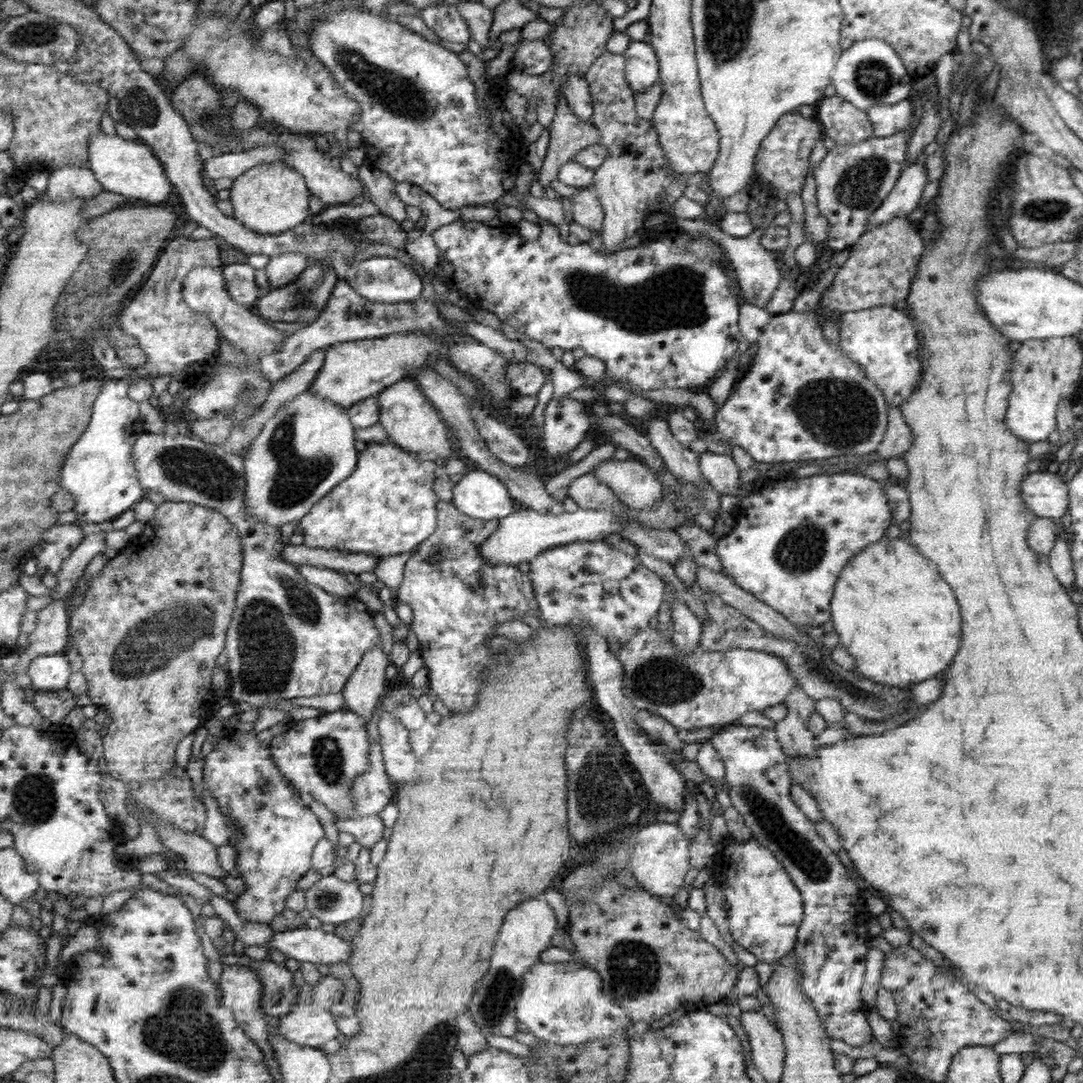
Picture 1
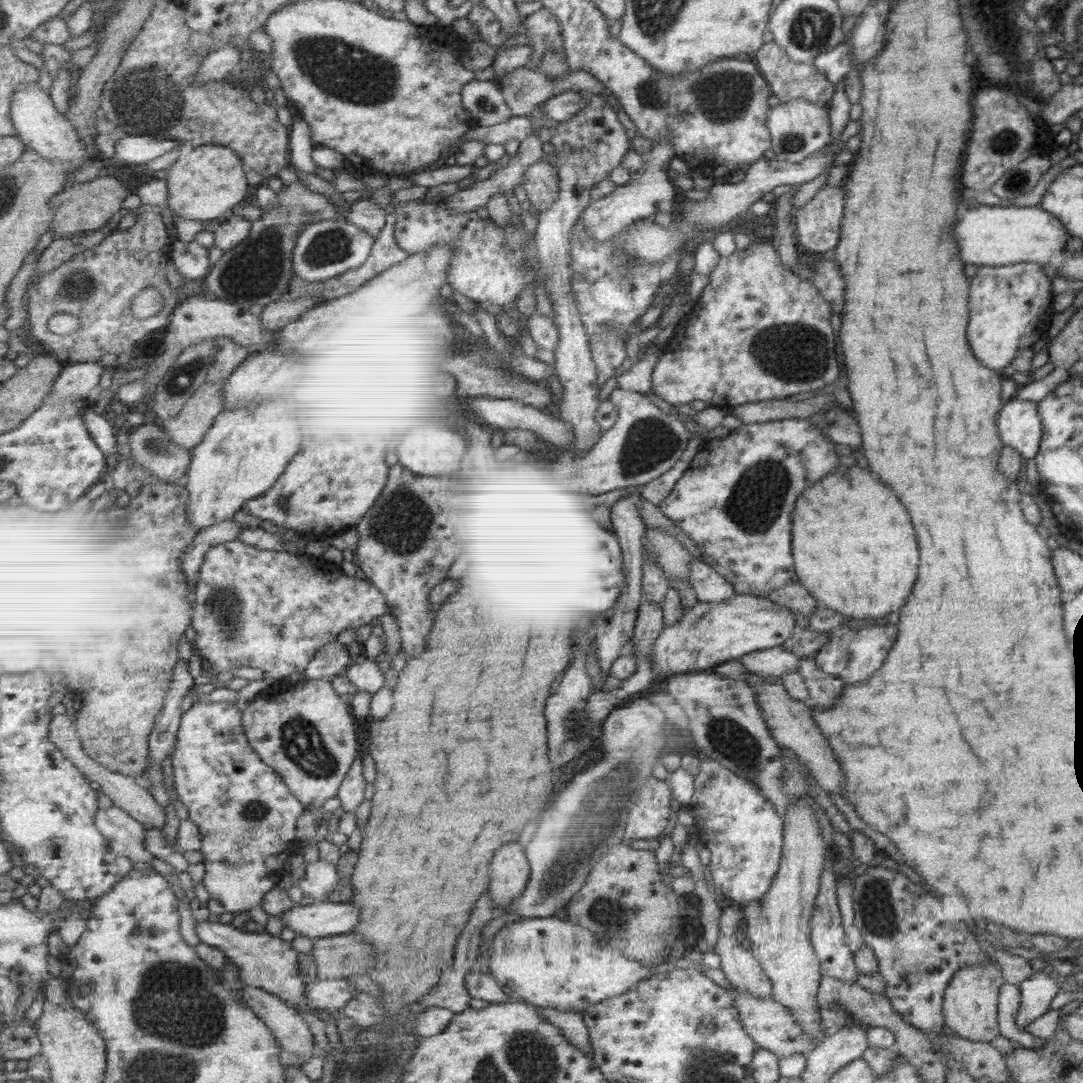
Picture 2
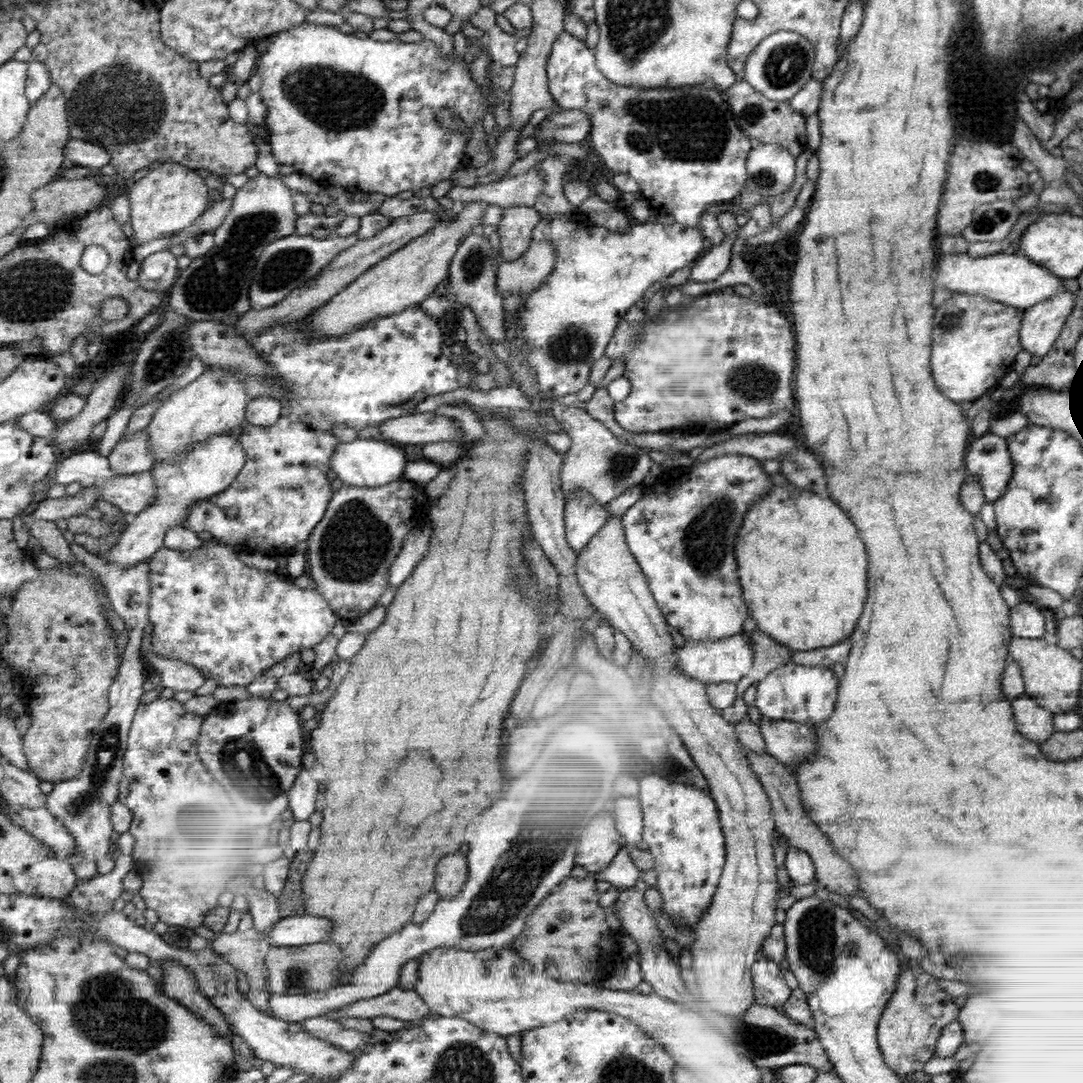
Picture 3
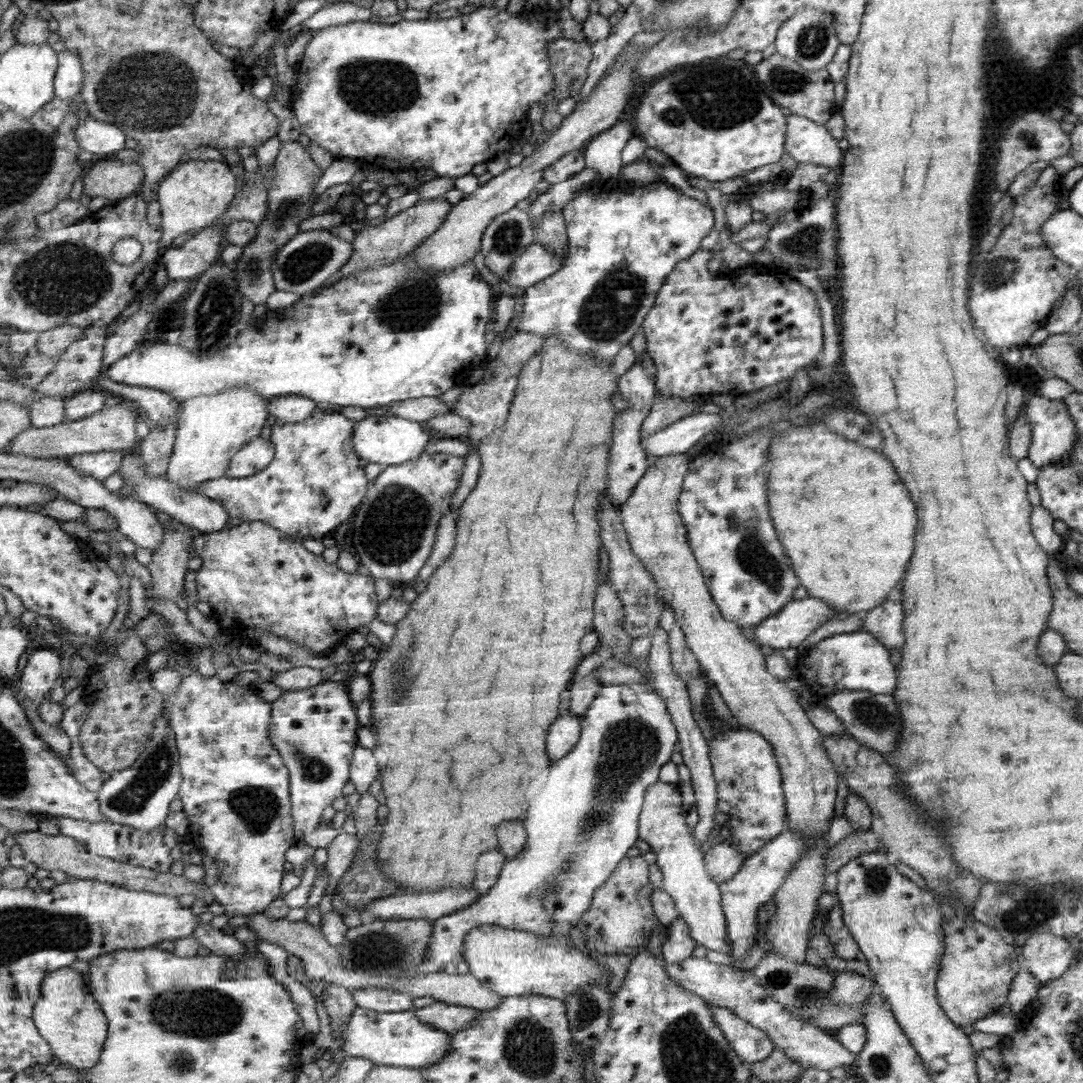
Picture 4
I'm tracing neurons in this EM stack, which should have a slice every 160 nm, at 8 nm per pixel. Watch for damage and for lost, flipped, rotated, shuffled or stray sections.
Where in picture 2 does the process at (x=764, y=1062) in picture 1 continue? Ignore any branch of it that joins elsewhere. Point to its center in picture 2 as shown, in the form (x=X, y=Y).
(x=743, y=971)

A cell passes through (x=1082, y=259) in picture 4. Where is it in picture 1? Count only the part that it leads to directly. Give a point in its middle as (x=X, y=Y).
(x=1027, y=305)

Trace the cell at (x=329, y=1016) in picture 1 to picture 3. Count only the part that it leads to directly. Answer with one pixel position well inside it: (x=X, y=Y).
(x=527, y=844)

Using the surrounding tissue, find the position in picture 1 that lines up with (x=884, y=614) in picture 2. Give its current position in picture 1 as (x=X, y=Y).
(x=916, y=674)

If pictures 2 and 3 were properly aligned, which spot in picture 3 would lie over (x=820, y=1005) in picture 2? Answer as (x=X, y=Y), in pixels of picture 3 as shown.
(x=756, y=1039)

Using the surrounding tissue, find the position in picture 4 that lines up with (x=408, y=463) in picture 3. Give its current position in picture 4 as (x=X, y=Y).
(x=451, y=442)

